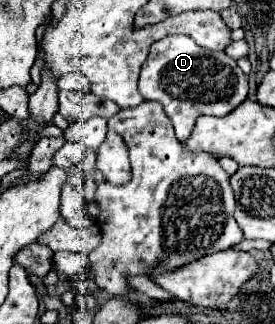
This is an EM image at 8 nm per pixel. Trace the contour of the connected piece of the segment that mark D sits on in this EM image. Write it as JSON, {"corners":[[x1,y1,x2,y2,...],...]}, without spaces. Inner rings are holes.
{"corners":[[167,36,151,46,141,70,139,92,145,100,163,104,175,136,183,142,191,134,197,116,225,116,247,98,247,76,225,52,205,50,189,36]]}

